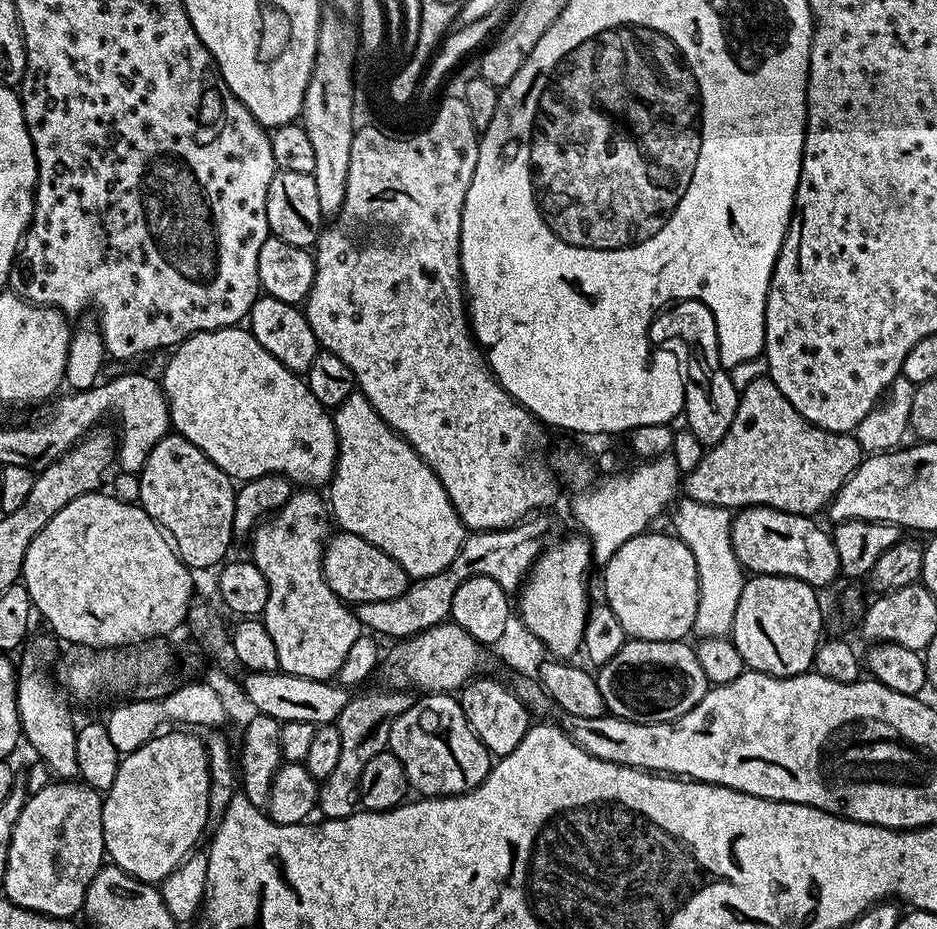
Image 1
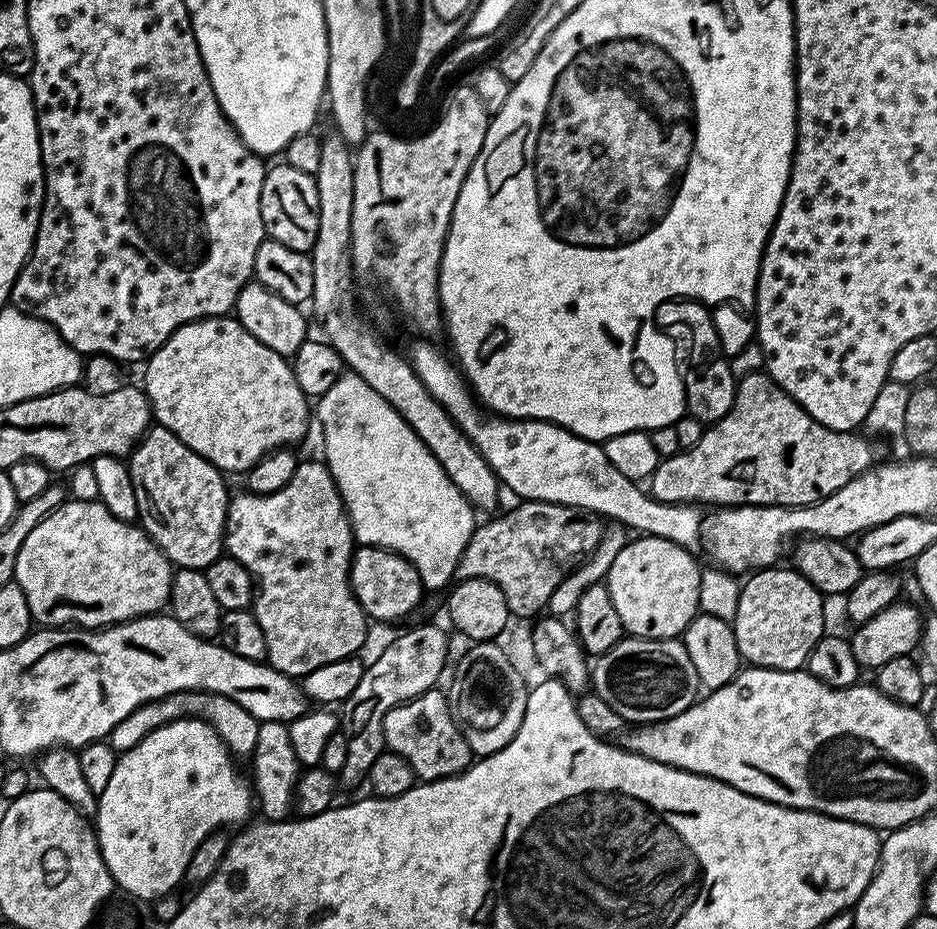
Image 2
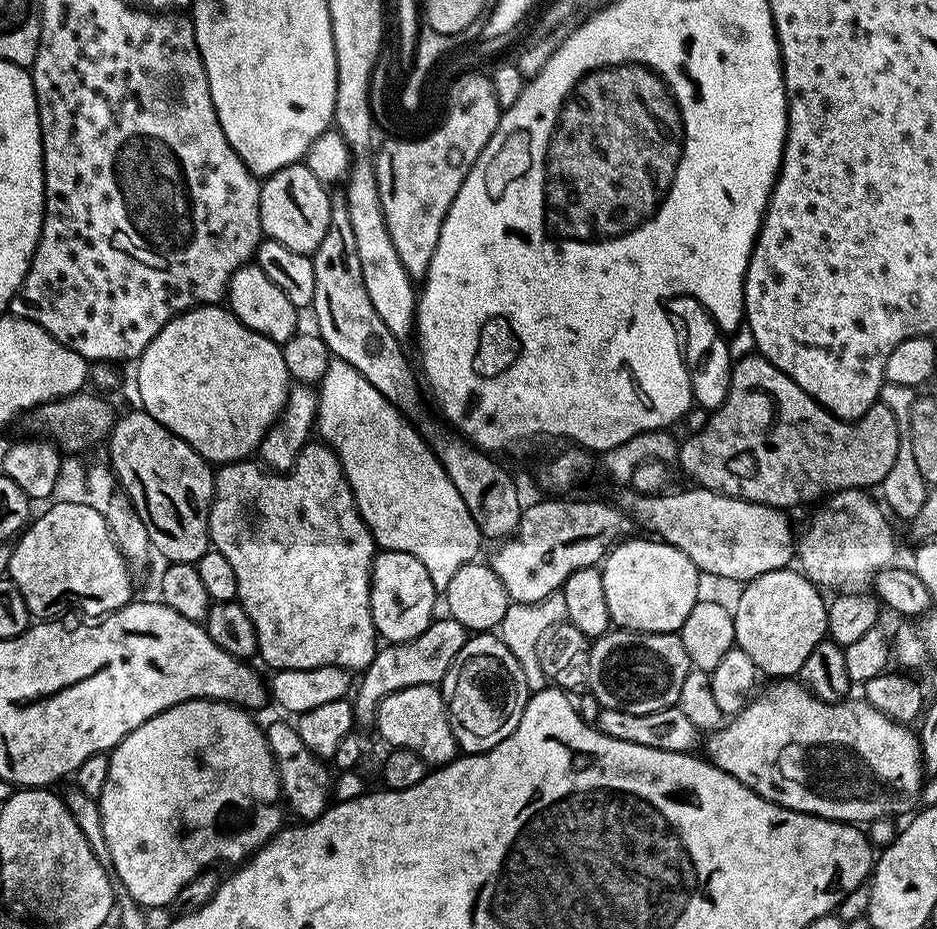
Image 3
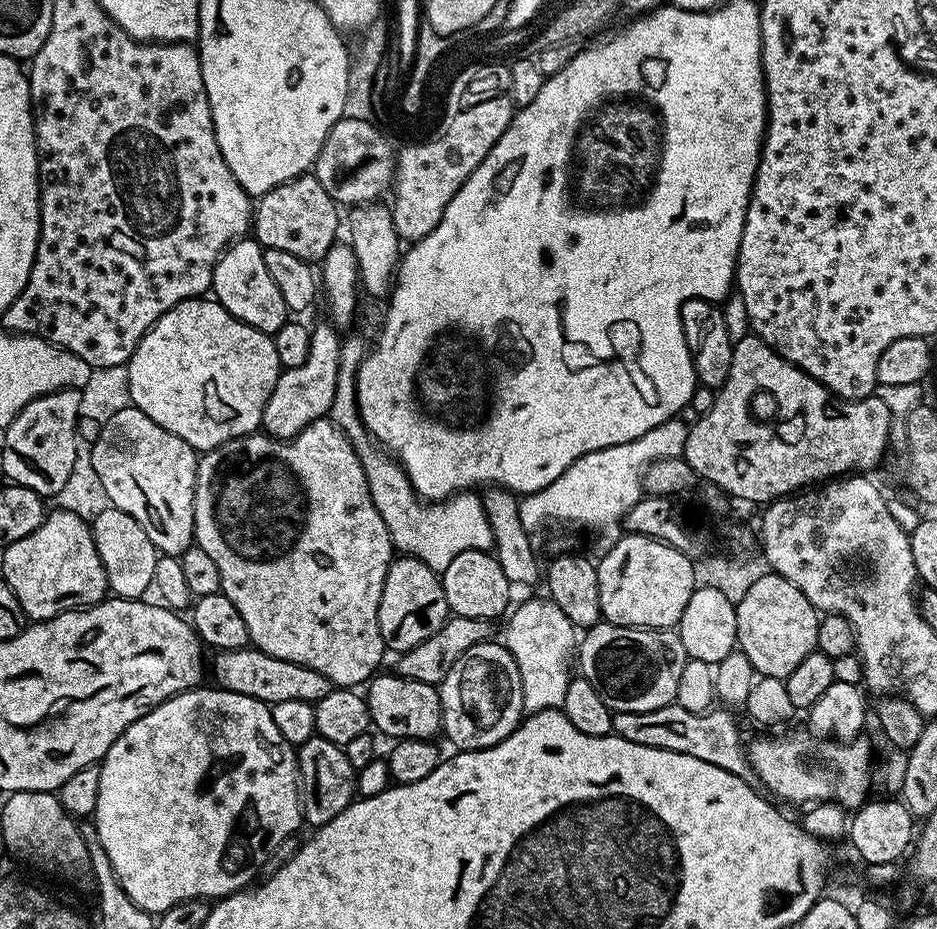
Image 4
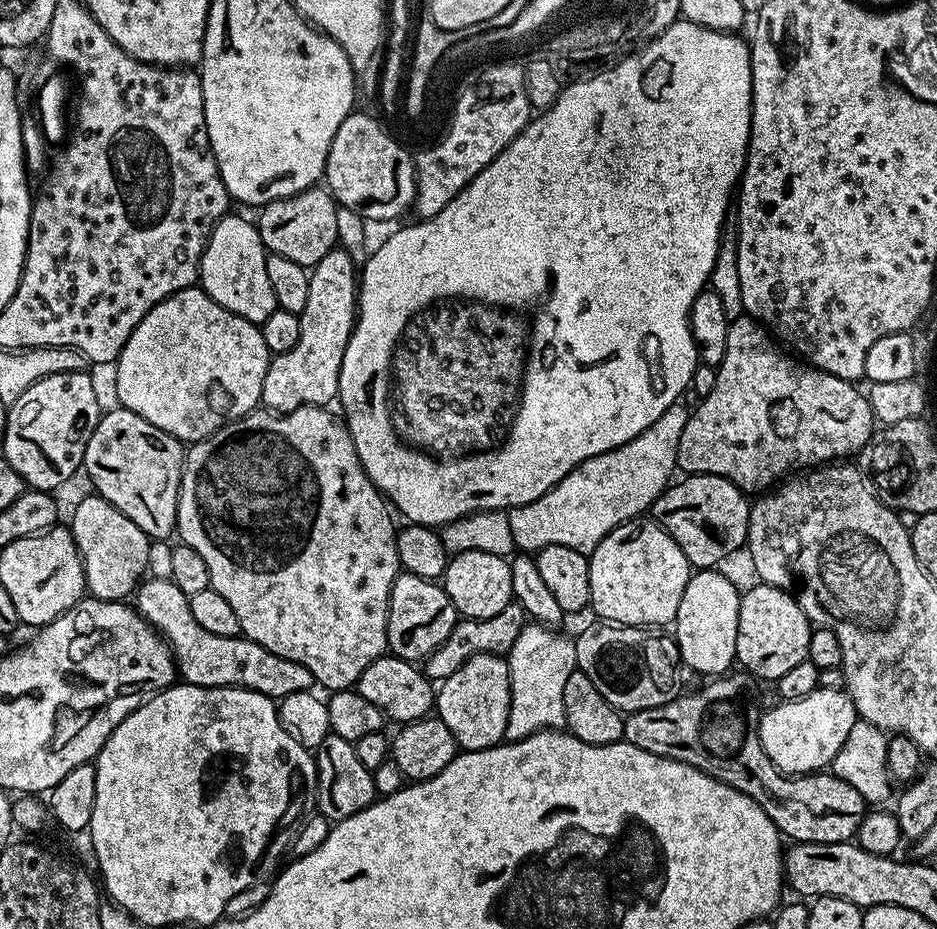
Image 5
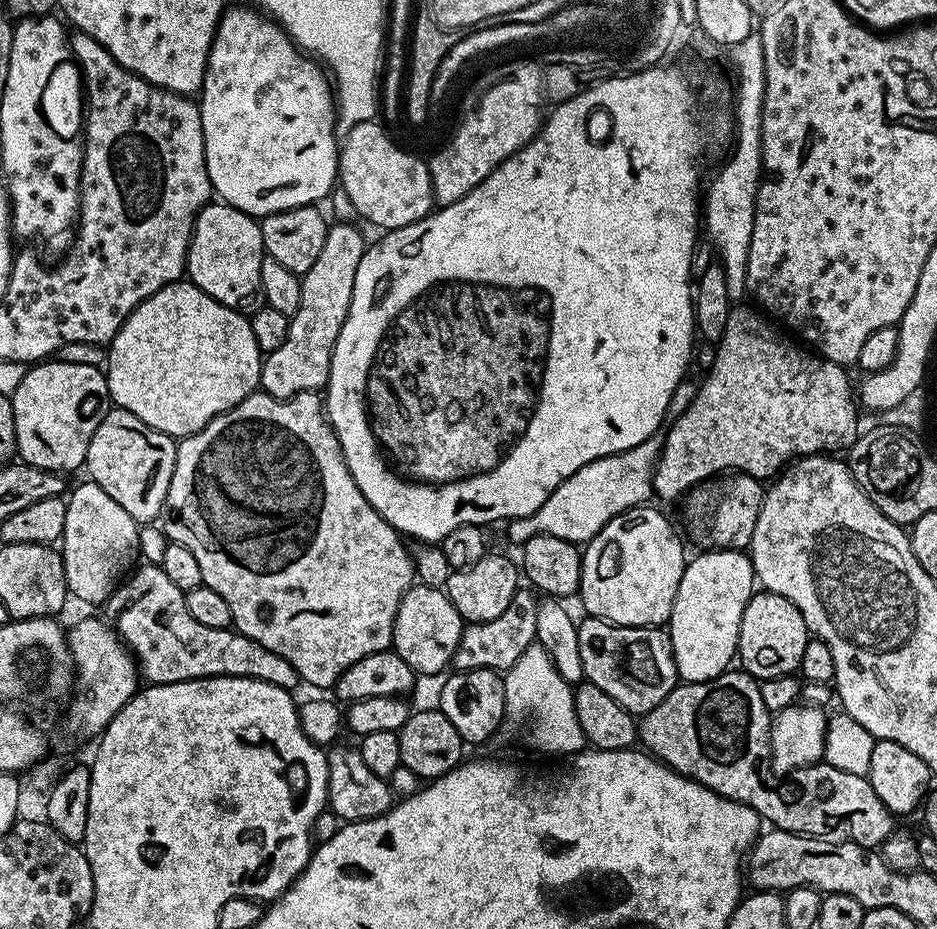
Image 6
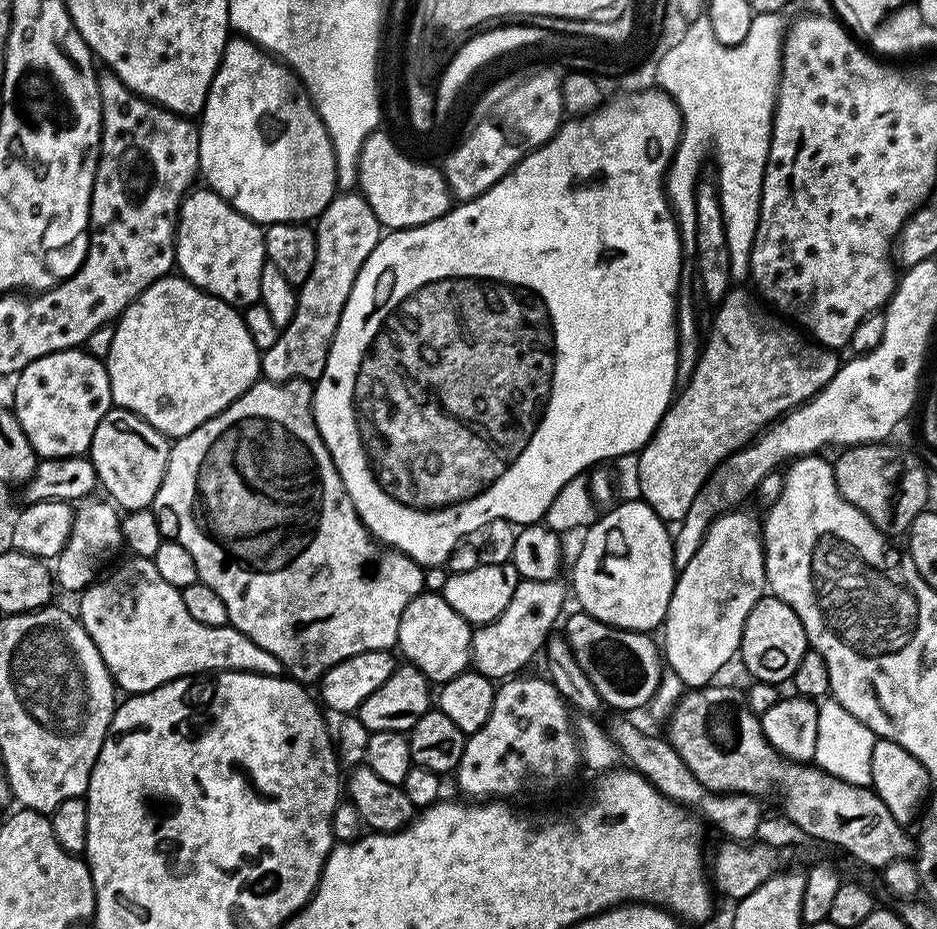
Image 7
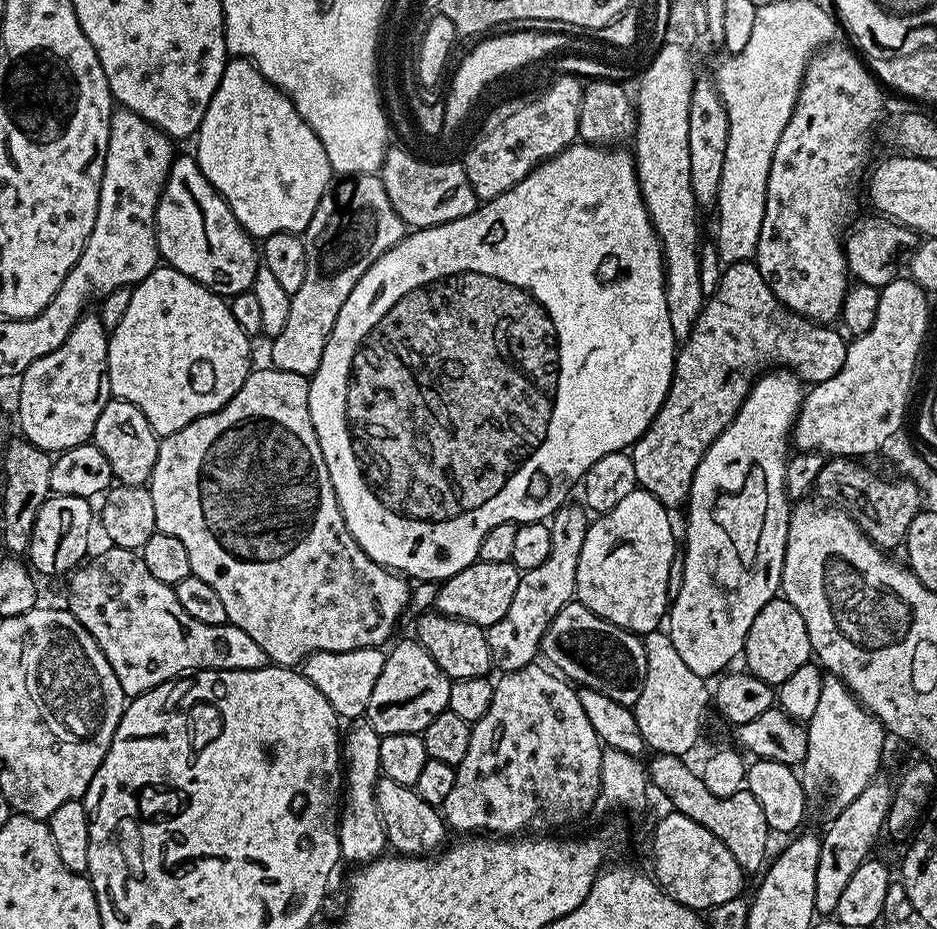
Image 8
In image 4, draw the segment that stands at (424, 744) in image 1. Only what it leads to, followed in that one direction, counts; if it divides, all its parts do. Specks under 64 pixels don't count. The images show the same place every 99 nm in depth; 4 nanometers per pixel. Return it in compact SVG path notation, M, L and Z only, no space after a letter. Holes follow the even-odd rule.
M377 674L367 681L368 719L373 729L396 740L432 740L442 732L440 693L437 685L405 676Z

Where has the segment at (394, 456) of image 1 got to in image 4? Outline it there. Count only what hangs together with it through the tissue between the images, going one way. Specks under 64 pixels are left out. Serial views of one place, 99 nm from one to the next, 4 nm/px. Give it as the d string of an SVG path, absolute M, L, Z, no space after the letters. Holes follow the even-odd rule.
M347 333L341 339L338 381L335 382L335 396L334 402L331 403L331 410L328 415L329 419L343 430L344 436L351 442L352 448L360 460L360 464L363 466L371 500L374 502L378 514L382 516L382 522L386 522L386 530L390 530L393 549L397 553L413 556L422 562L426 562L426 566L430 566L430 570L434 570L437 574L442 574L446 570L446 566L450 566L450 562L454 562L454 558L458 558L458 554L462 554L466 550L487 552L493 547L492 531L490 530L490 522L486 518L484 501L472 490L457 492L455 496L449 496L446 500L437 500L435 502L421 500L412 488L411 482L408 481L408 475L405 474L403 468L373 442L364 424L361 422L360 409L357 406L356 396L357 371L360 369L360 362L367 355L368 345L366 346L366 340L362 335L354 333Z

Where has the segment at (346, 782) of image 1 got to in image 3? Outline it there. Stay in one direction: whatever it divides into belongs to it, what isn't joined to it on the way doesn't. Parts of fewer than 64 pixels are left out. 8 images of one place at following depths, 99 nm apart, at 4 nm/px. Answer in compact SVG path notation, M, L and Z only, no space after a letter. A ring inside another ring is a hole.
M444 614L433 619L431 626L422 634L418 634L418 638L401 644L385 643L383 647L377 649L370 666L363 669L362 678L360 680L359 677L352 698L357 725L371 725L375 721L376 710L382 698L398 690L419 684L439 685L446 670L450 670L458 650L462 650L462 646L468 641L469 635L468 629L462 626L462 622Z

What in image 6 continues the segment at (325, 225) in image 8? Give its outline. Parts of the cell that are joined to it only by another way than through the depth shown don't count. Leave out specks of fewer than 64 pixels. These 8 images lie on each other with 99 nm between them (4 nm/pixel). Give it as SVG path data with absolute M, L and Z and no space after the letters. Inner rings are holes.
M333 223L326 234L326 246L322 246L322 254L310 266L308 273L301 279L302 302L300 309L288 321L286 342L278 346L278 350L267 353L260 365L260 388L279 400L288 400L303 392L320 392L328 387L330 362L334 354L334 346L338 342L338 334L346 322L346 314L350 310L350 298L354 290L354 274L358 274L358 262L362 262L362 254L366 247L366 239L352 224Z

